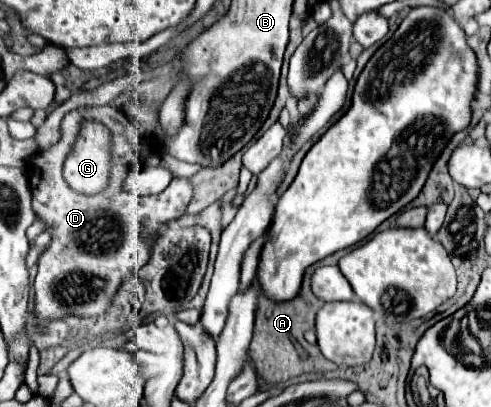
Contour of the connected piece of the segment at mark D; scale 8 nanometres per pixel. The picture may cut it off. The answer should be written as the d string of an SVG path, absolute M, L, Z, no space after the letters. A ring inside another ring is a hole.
M101 105L67 113L63 119L61 141L51 147L51 151L37 153L31 163L29 181L33 189L33 211L47 223L47 229L53 235L51 247L39 257L39 273L35 279L35 315L41 319L59 319L65 315L87 317L103 313L121 281L149 261L149 249L161 223L181 217L191 201L191 185L185 179L173 179L161 197L133 199L133 195L127 195L121 185L137 157L133 161L121 161L121 165L111 165L109 185L101 193L81 195L69 189L69 185L63 181L63 163L75 143L75 137L79 137L81 121L97 121L109 129L111 153L117 153L117 147L121 147L125 133L121 135L119 131L113 131L115 121L109 119L109 109L113 107ZM121 215L125 215L125 219L133 217L143 225L141 239L135 239L131 231L123 227Z

